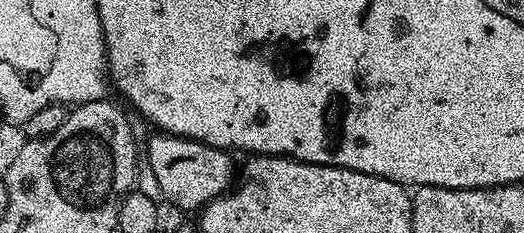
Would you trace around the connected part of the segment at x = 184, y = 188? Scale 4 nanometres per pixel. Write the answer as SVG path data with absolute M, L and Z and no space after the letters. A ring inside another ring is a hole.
M153 133L149 144L143 147L143 155L149 158L149 171L162 197L181 211L200 212L202 207L208 207L211 199L222 198L235 183L230 152L220 147L194 143L191 139L181 139L177 135Z

